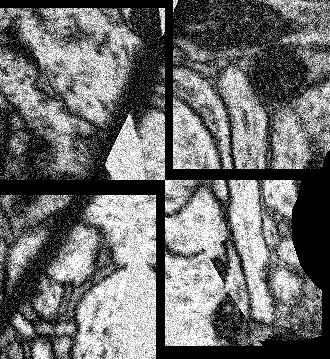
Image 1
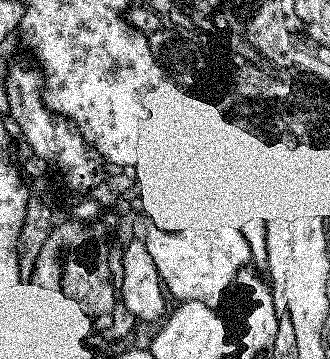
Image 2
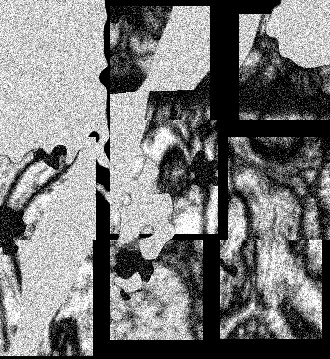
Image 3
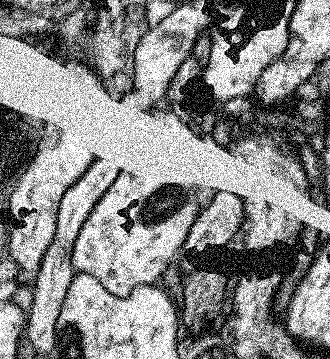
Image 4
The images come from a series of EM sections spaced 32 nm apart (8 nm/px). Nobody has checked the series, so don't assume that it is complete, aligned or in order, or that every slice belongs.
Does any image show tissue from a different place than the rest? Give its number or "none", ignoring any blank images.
none

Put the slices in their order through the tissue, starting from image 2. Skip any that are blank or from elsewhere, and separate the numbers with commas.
2, 1, 3, 4

